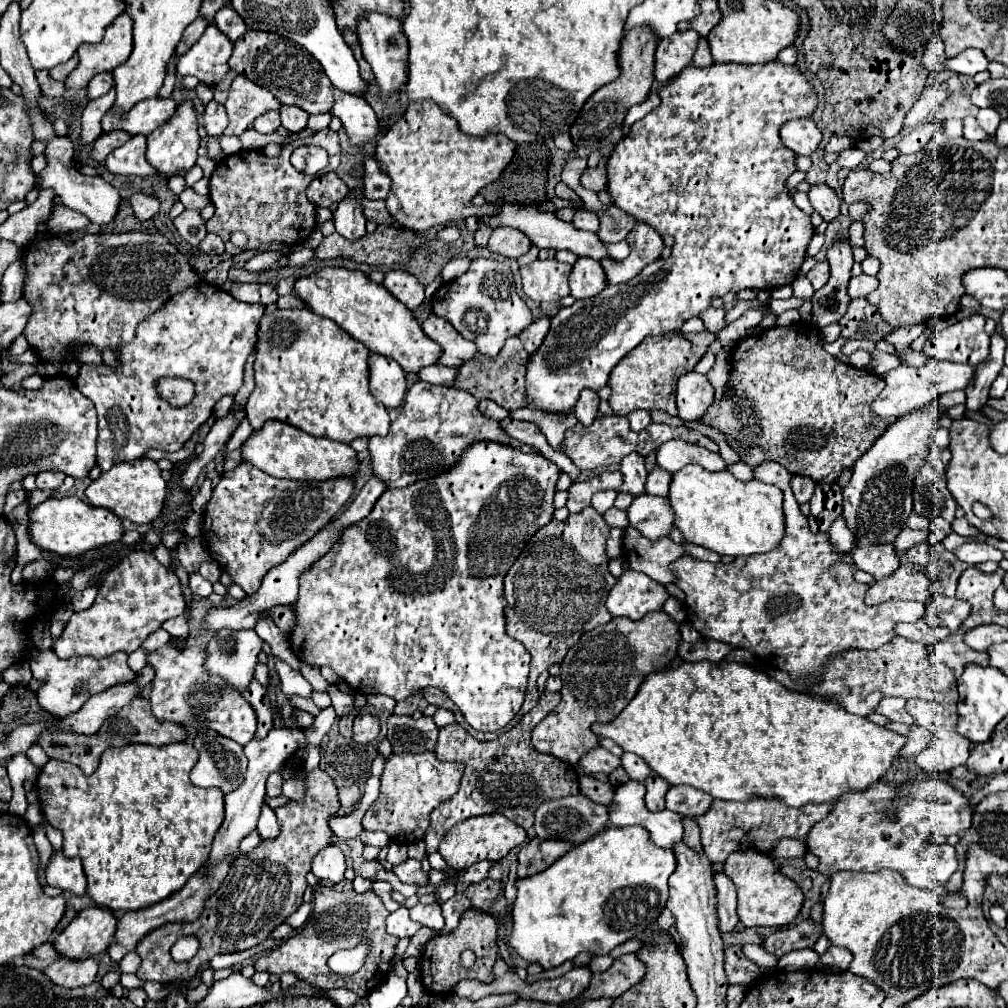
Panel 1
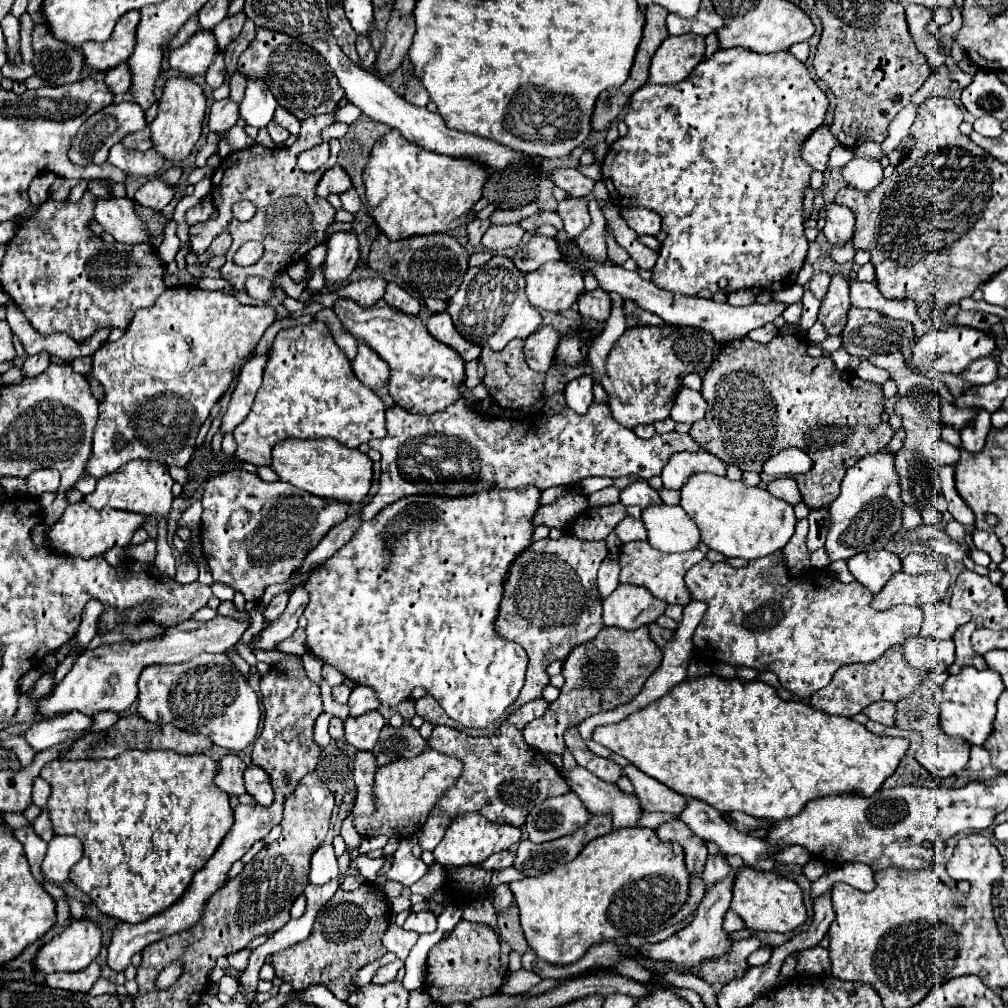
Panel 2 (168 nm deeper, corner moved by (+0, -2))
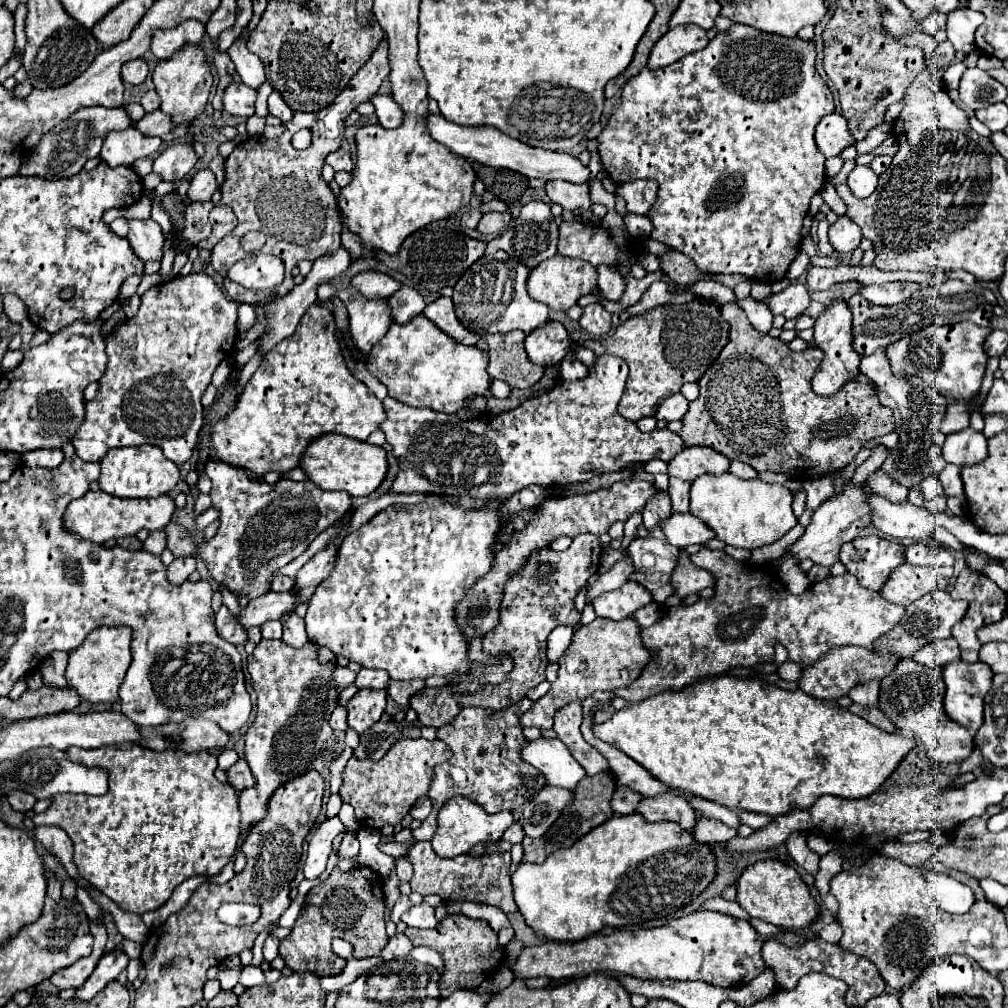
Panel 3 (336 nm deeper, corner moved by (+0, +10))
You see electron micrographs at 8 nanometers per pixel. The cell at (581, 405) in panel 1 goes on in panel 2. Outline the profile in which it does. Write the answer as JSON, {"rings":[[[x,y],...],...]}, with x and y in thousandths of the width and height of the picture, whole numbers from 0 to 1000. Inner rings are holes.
{"rings":[[[575,373],[575,375],[569,375],[562,381],[560,385],[560,395],[562,395],[562,401],[573,409],[573,411],[579,411],[583,407],[583,403],[587,401],[589,393],[587,393],[587,375],[585,373]]]}

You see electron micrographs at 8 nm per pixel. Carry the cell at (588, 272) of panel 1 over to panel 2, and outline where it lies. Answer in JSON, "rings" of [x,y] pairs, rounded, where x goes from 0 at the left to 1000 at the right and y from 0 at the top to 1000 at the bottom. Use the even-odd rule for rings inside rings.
{"rings":[[[593,286],[589,290],[581,290],[573,298],[573,310],[579,315],[587,315],[591,319],[599,319],[605,313],[605,306],[607,304],[605,304],[603,290],[599,290],[597,286]]]}

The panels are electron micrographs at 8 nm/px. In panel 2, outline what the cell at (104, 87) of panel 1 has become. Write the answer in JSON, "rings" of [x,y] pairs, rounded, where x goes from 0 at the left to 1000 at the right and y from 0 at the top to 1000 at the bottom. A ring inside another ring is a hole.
{"rings":[[[117,63],[115,67],[111,67],[105,75],[105,83],[107,87],[113,91],[113,93],[123,93],[129,89],[129,83],[131,83],[131,75],[127,71],[127,63]]]}

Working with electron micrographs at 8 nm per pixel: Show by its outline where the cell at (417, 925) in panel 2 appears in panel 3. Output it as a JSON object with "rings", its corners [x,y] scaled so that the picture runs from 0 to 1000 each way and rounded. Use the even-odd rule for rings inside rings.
{"rings":[[[415,897],[409,899],[405,905],[399,907],[399,915],[403,919],[411,919],[411,921],[433,921],[433,911],[431,911],[431,901],[425,897]]]}

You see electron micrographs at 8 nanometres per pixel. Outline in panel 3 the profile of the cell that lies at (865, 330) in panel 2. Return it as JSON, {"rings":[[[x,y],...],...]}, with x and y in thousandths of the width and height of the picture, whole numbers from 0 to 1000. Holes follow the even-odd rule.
{"rings":[[[940,278],[937,280],[935,296],[929,286],[919,286],[911,288],[901,300],[891,302],[891,304],[867,304],[861,298],[857,298],[853,292],[847,292],[841,298],[841,306],[845,308],[847,319],[845,319],[845,345],[853,351],[865,351],[869,345],[879,345],[885,339],[907,331],[923,321],[944,321],[944,319],[966,319],[970,323],[982,323],[984,321],[984,306],[988,304],[988,294],[984,288],[980,288],[974,282],[960,284],[954,278]],[[923,288],[923,290],[921,290]]]}

